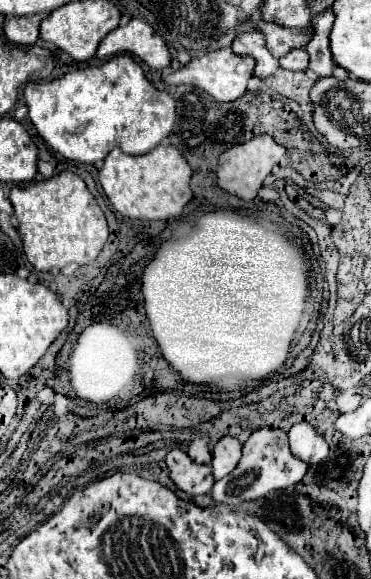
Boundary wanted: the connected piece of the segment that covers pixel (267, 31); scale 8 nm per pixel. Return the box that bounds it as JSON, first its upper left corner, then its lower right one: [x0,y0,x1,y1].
[251,18,313,58]

